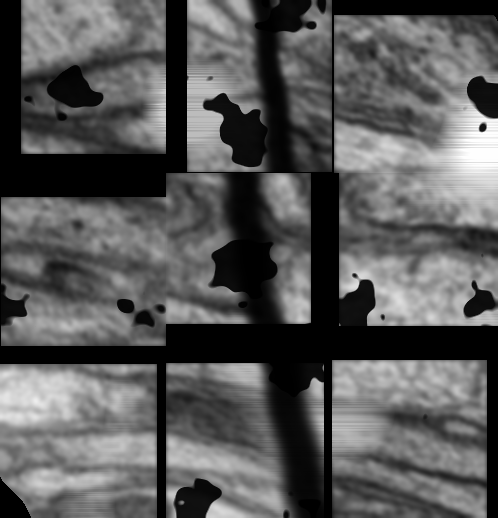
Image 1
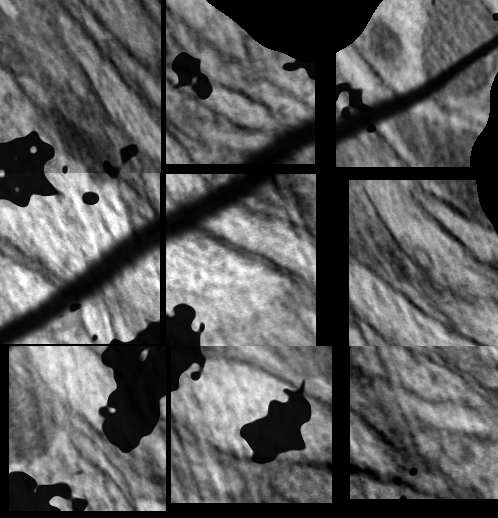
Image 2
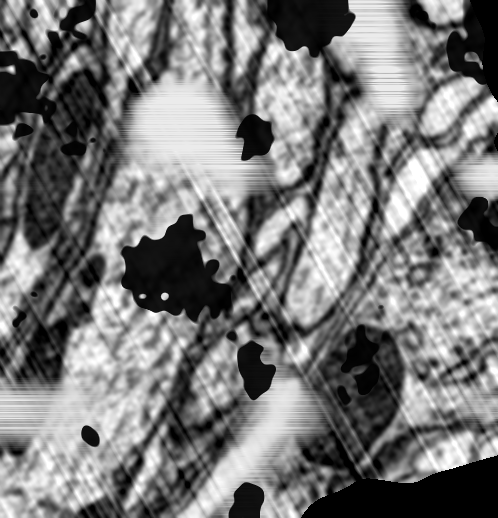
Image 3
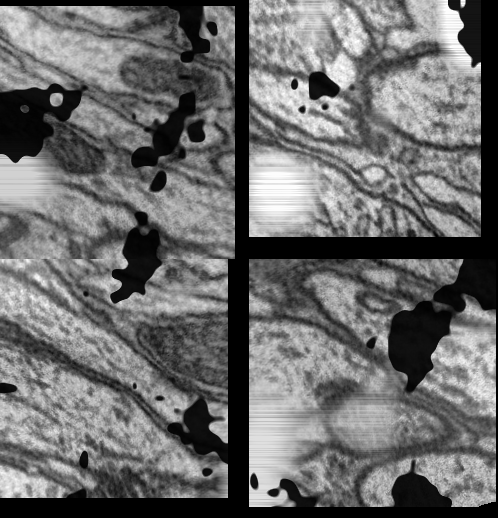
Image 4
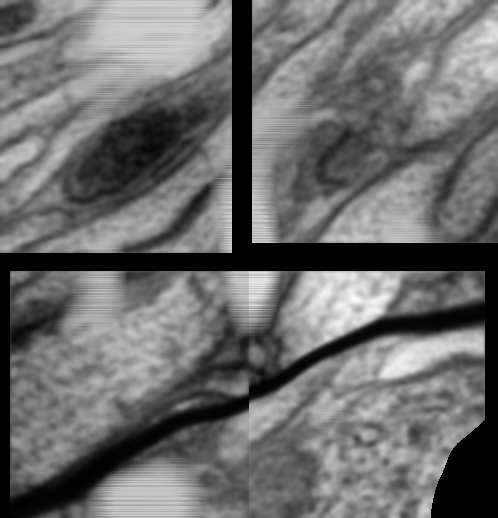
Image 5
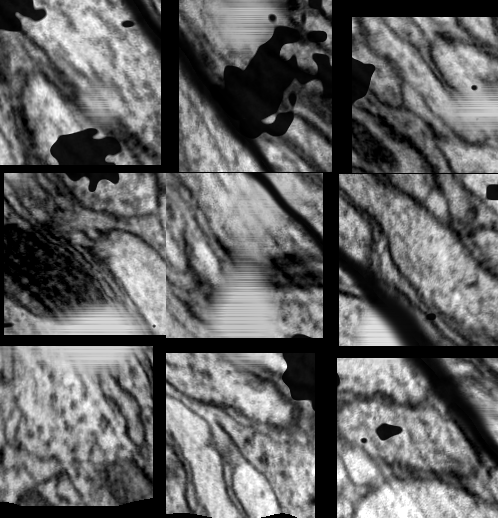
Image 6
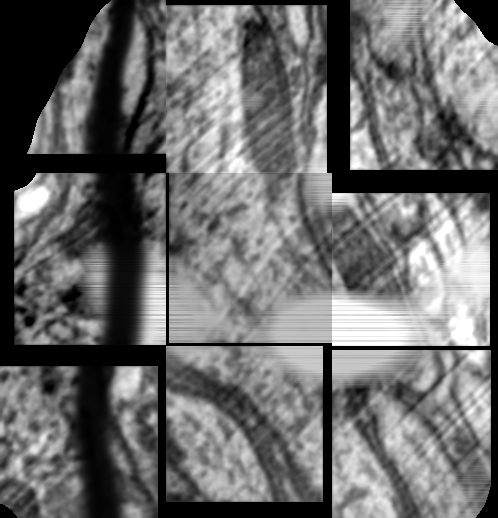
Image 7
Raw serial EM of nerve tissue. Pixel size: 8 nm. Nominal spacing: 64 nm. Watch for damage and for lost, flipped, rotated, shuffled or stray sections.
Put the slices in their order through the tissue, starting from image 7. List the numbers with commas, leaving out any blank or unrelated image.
7, 3, 6, 2, 5, 1, 4

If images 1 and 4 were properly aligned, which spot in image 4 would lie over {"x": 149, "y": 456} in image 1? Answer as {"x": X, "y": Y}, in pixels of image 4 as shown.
{"x": 122, "y": 125}

